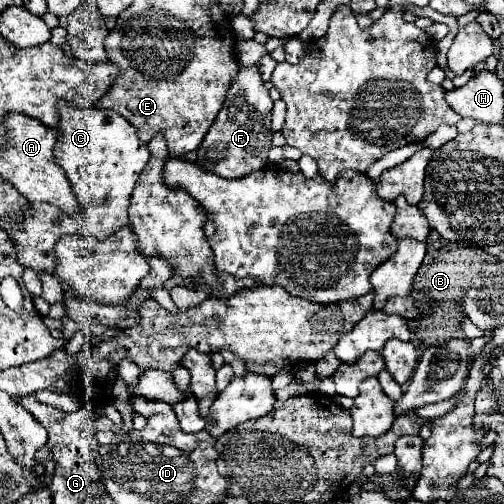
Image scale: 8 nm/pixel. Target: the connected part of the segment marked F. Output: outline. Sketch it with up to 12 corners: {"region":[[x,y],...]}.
{"region":[[241,67],[197,165],[241,179],[267,165],[273,99]]}

